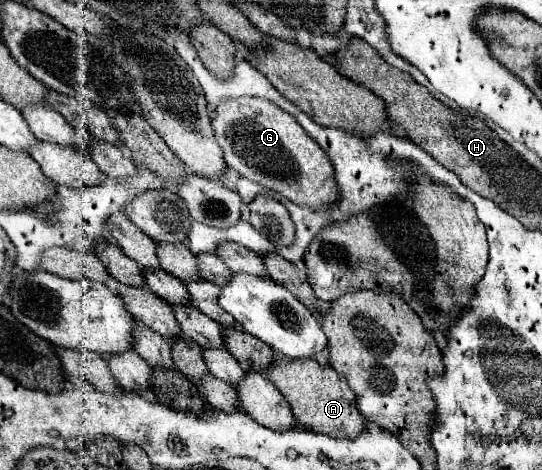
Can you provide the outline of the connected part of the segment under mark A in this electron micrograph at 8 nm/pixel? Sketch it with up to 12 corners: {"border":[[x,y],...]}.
{"border":[[278,359],[266,375],[302,427],[354,439],[366,419],[332,367]]}

